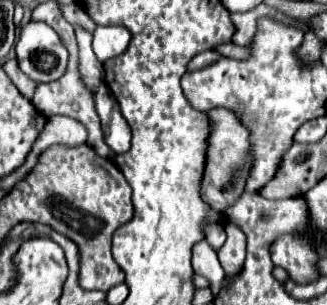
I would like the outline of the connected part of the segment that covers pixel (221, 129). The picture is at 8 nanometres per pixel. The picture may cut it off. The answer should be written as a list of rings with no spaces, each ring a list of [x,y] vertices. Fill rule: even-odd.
[[[213,109],[207,113],[209,117],[209,137],[207,137],[207,151],[205,151],[205,169],[201,181],[201,199],[209,205],[209,209],[223,211],[243,193],[245,177],[249,173],[249,133],[241,123],[235,119],[233,113],[227,109]]]

